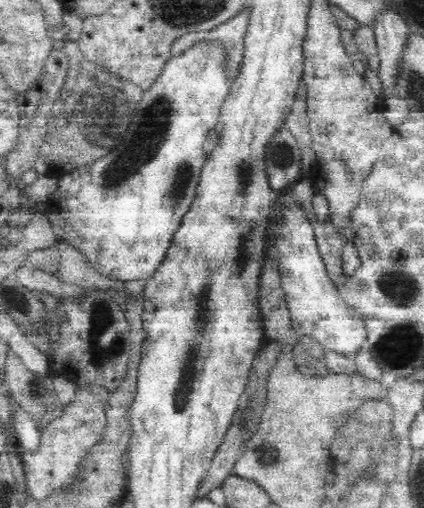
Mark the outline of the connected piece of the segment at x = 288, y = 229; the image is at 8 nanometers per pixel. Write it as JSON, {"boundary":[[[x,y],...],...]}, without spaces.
{"boundary":[[[295,206],[286,212],[286,226],[282,226],[279,250],[282,255],[282,286],[293,318],[293,328],[300,336],[311,335],[323,348],[335,350],[353,360],[369,345],[364,324],[356,316],[350,316],[348,309],[338,301],[336,286],[319,259],[312,228],[295,212]]]}

